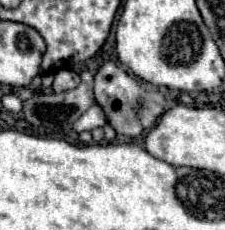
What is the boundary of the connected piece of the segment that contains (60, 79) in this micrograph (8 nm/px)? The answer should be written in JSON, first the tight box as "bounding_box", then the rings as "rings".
{"bounding_box":[52,69,78,91],"rings":[[[60,69],[54,73],[54,83],[52,83],[52,89],[54,91],[68,91],[68,89],[74,89],[78,85],[78,79],[74,75],[76,71],[72,69]]]}

